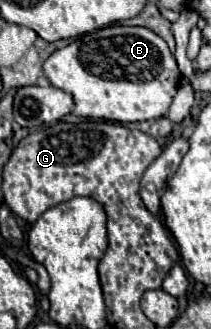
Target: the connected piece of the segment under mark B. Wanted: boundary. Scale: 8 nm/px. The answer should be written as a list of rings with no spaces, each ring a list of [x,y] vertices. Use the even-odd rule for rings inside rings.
[[[125,25],[103,27],[57,49],[45,61],[43,73],[53,87],[73,95],[75,115],[119,123],[163,117],[181,81],[181,71],[167,43],[147,27]]]

